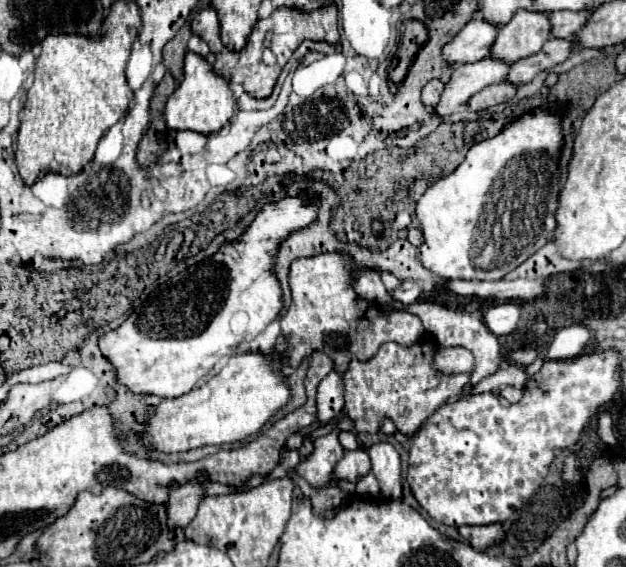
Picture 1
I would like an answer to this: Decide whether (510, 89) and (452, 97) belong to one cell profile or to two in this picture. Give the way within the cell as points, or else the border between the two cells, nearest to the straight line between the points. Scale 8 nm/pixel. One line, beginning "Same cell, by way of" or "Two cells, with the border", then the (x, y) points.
Two cells, with the border (467, 103), (472, 95), (481, 91), (484, 87), (507, 80)

